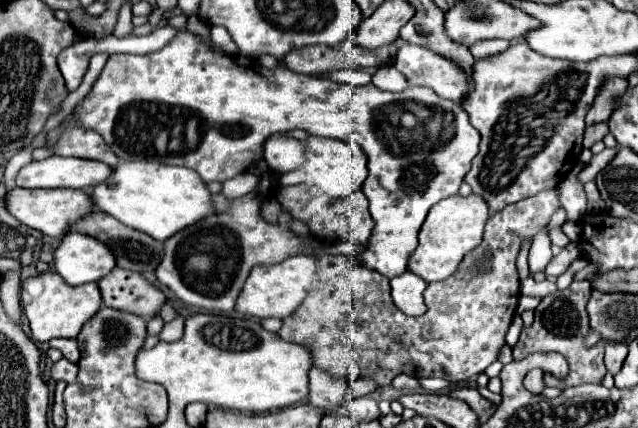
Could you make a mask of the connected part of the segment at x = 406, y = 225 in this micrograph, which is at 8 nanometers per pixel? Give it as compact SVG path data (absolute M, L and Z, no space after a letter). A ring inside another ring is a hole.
M181 32L173 42L169 42L169 46L165 46L165 50L157 50L153 54L111 54L101 76L97 78L97 82L93 84L91 92L77 104L75 108L75 120L77 124L85 126L85 128L91 128L91 130L97 130L105 142L111 146L111 150L117 154L117 158L121 162L127 162L127 160L137 160L137 162L161 162L161 164L171 164L171 166L185 166L185 168L193 168L199 172L199 176L205 180L205 182L225 182L237 174L243 174L249 170L249 166L253 166L257 160L261 160L263 156L263 144L269 136L273 134L281 134L281 132L287 132L287 130L305 130L307 134L311 136L323 136L323 138L339 138L339 140L351 140L355 144L359 144L367 158L369 158L369 178L363 186L363 192L365 196L369 198L369 210L371 210L371 216L375 220L375 226L373 226L373 232L371 232L371 238L367 242L367 248L363 252L357 254L357 262L371 268L371 270L377 270L381 274L385 274L387 278L395 278L397 274L403 274L407 270L407 260L409 256L413 254L413 250L417 248L417 232L421 228L421 224L425 222L425 216L429 212L429 208L443 200L443 198L449 198L453 194L459 192L459 186L465 178L465 174L471 170L471 160L477 156L479 152L479 142L481 142L481 134L469 124L469 116L465 114L465 110L461 108L461 104L455 104L451 100L443 100L439 98L431 88L427 86L411 86L403 92L383 92L379 88L375 88L373 84L367 84L367 86L353 86L353 84L341 84L341 82L331 82L327 78L319 78L319 76L303 76L303 74L297 74L297 72L291 72L283 62L279 62L279 66L275 70L267 70L267 68L261 68L257 66L257 62L253 58L243 58L241 54L219 54L219 52L213 52L207 44L203 44L195 34L191 32ZM407 100L413 100L413 102L421 102L423 106L427 108L433 108L437 110L437 116L427 120L427 122L421 122L417 120L413 114L403 114L403 102Z

